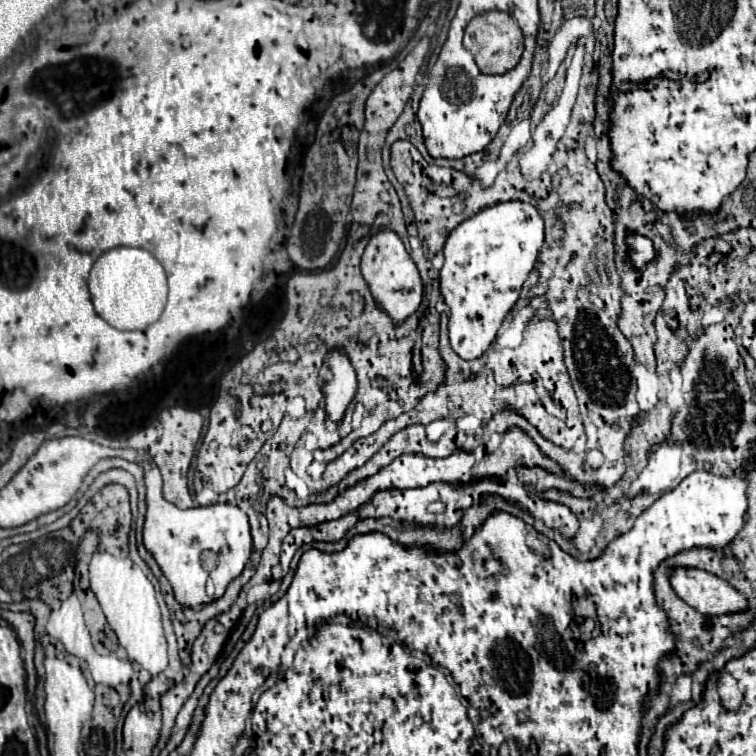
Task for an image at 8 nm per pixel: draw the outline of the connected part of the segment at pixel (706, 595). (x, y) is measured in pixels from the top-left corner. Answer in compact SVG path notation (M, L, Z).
M674 568L670 572L674 592L702 614L730 614L746 610L746 598L722 578L698 568Z

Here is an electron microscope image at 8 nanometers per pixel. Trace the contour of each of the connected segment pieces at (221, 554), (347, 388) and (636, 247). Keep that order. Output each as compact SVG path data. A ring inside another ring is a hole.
M146 488L146 506L148 512L144 522L144 546L154 556L162 574L172 584L174 598L182 606L198 608L212 602L204 590L206 580L210 576L210 572L206 572L200 564L200 554L204 550L212 550L218 556L216 570L220 576L220 588L228 586L236 576L240 576L250 558L252 536L248 516L238 506L212 504L182 512L178 506L164 500L162 488Z
M334 350L328 354L324 368L332 372L332 376L324 384L324 408L330 420L342 420L348 404L356 394L356 372L344 354L344 350Z
M630 232L630 234L626 234L624 242L626 242L626 250L628 250L628 256L626 258L630 260L630 264L636 270L646 268L646 264L650 264L654 260L656 252L654 252L654 246L651 240L646 238L646 236L632 234Z

